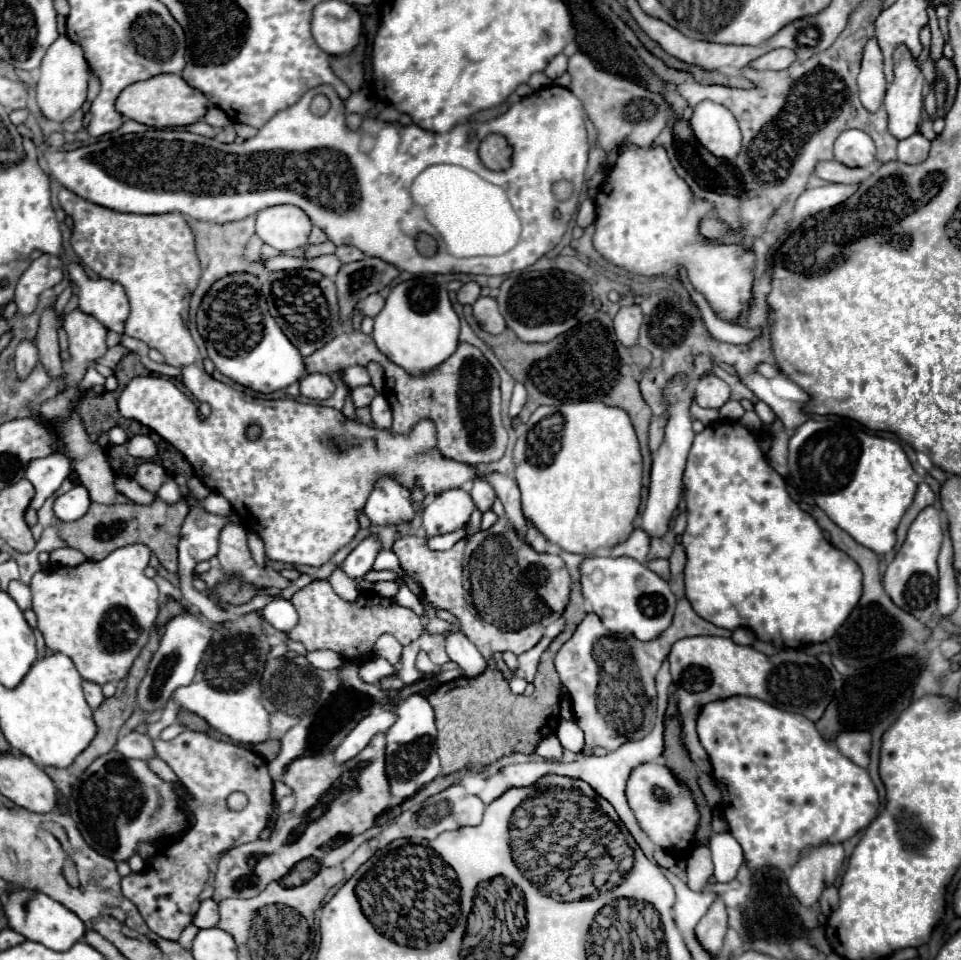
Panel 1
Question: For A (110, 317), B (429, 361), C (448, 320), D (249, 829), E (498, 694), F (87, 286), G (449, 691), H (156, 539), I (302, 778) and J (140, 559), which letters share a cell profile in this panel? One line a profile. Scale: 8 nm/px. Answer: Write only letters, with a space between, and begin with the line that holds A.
A F
B C
D
E G
H
I
J

